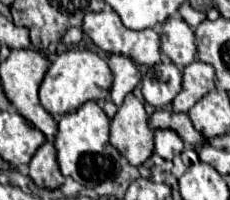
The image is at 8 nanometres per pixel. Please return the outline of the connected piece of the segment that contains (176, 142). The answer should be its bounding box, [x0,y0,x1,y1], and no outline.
[155,129,183,159]

